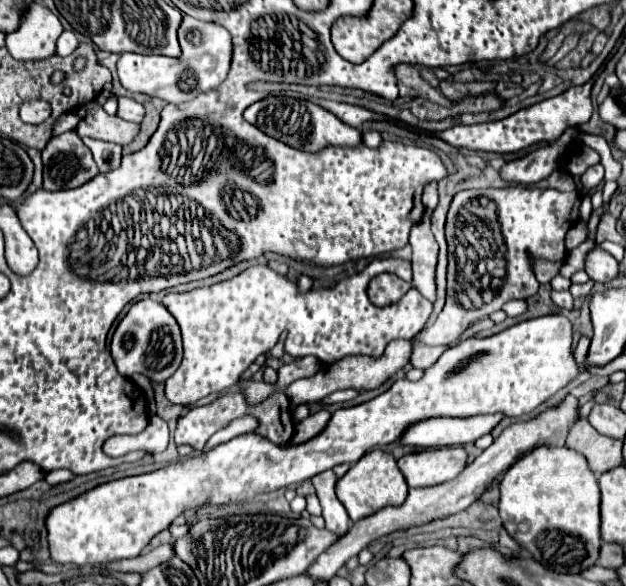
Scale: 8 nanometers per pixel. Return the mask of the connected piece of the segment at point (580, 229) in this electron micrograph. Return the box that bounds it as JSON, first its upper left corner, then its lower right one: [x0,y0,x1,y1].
[566,221,588,251]

